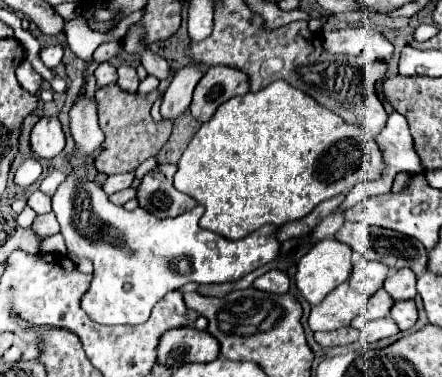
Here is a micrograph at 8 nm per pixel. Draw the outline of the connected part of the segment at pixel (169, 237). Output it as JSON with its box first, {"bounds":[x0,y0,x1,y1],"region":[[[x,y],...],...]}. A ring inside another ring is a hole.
{"bounds":[52,88,280,326],"region":[[[82,88],[76,104],[70,108],[70,132],[76,142],[76,148],[70,156],[70,168],[72,172],[66,176],[66,180],[58,186],[56,194],[52,196],[52,210],[60,222],[60,234],[66,240],[68,252],[76,256],[86,256],[94,260],[94,280],[90,284],[90,290],[82,298],[84,312],[96,320],[98,324],[114,326],[114,324],[142,324],[150,318],[150,310],[170,290],[180,288],[186,282],[196,284],[222,284],[222,282],[234,282],[252,272],[254,268],[260,268],[272,260],[278,258],[280,242],[276,237],[278,227],[262,226],[260,230],[240,238],[238,242],[226,240],[210,230],[200,228],[200,218],[204,214],[204,208],[198,204],[192,210],[176,216],[160,220],[152,214],[148,214],[142,208],[136,208],[132,212],[124,210],[124,206],[116,206],[108,200],[104,190],[94,184],[94,180],[88,178],[88,162],[92,154],[102,146],[104,132],[98,126],[98,104],[96,98],[86,98],[86,90]]]}

